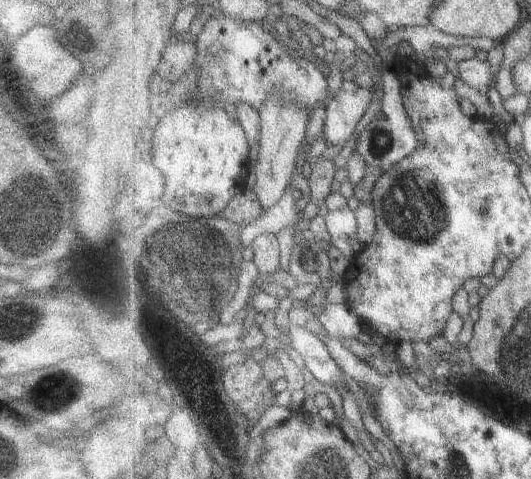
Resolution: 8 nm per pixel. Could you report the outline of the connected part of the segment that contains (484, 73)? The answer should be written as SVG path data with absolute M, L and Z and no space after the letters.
M479 58L458 59L459 77L465 83L476 89L481 94L486 94L493 81L498 81L499 68L491 67L491 64L479 60Z

